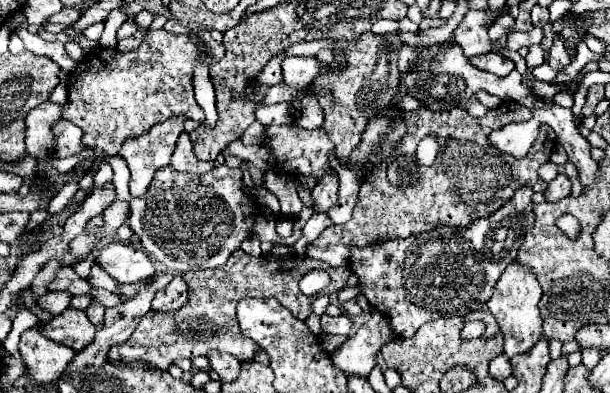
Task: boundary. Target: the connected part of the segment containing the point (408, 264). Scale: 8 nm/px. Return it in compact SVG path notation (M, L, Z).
M524 187L490 217L472 221L464 229L436 227L406 239L382 239L364 247L350 247L348 267L358 275L368 303L390 321L396 337L414 337L420 325L440 317L460 317L480 309L492 295L498 277L516 257L524 233L534 221L532 189Z

